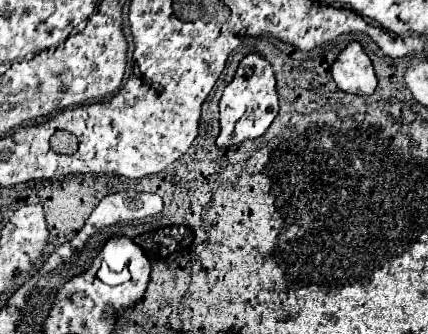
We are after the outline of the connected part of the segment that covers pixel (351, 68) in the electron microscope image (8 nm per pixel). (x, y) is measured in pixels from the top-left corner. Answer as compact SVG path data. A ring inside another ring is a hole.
M351 42L333 64L333 80L343 92L373 94L377 76L373 64L359 42Z

